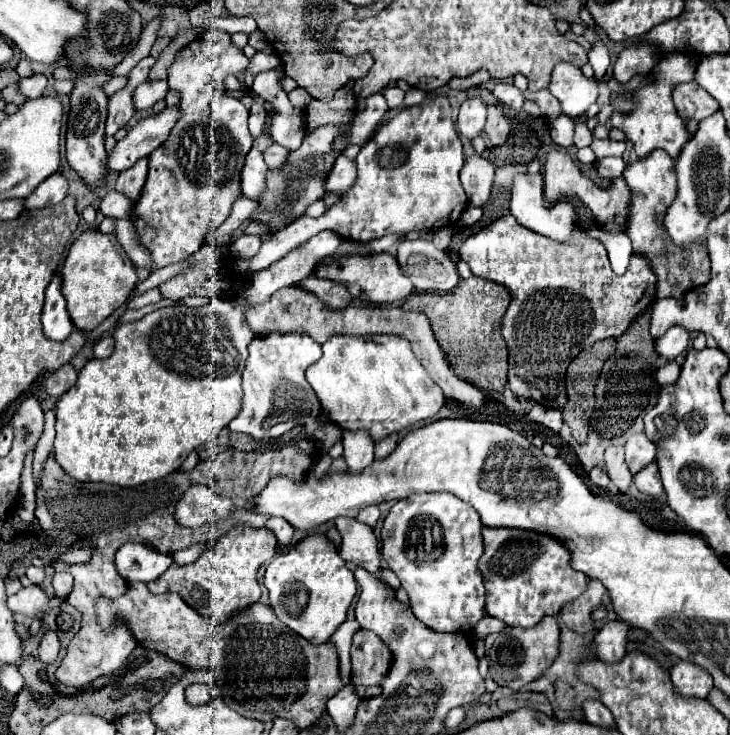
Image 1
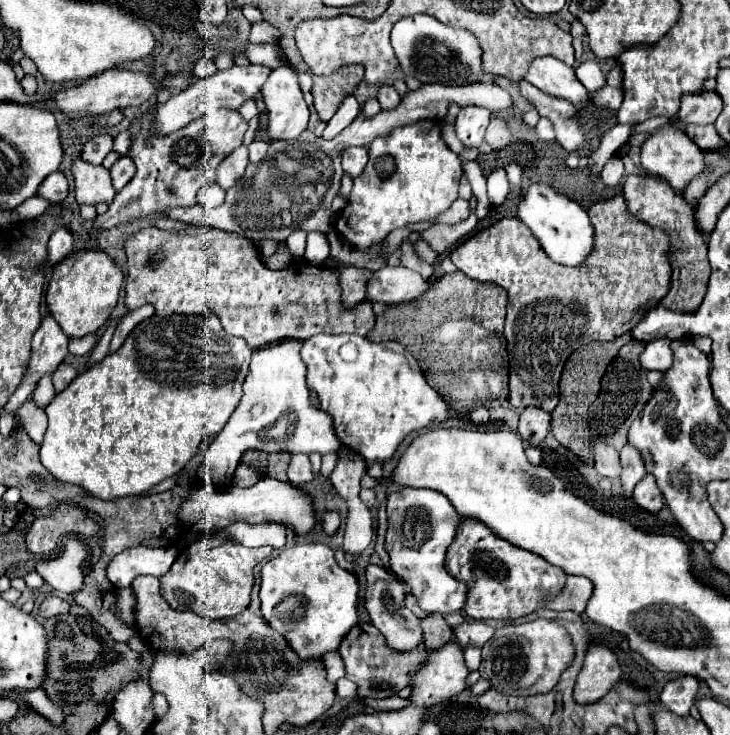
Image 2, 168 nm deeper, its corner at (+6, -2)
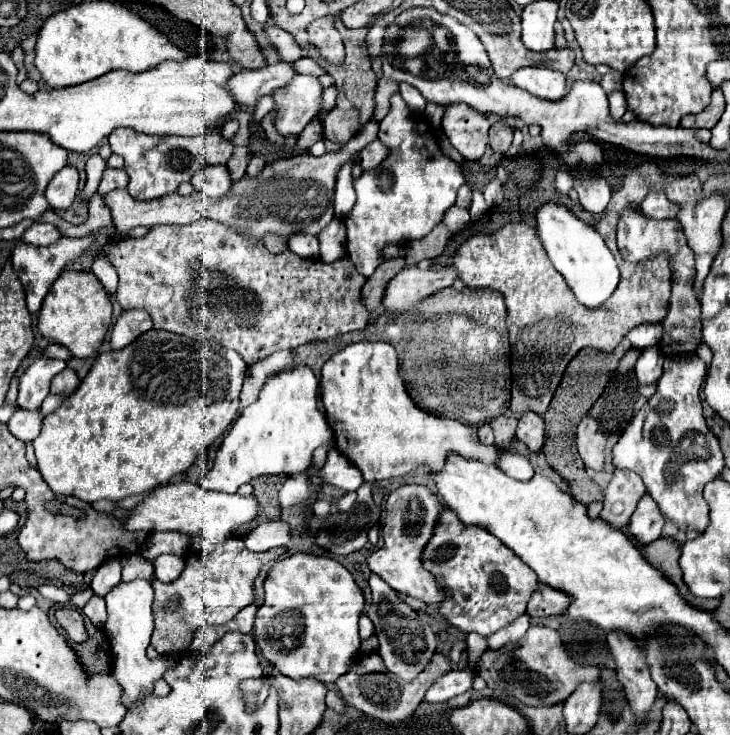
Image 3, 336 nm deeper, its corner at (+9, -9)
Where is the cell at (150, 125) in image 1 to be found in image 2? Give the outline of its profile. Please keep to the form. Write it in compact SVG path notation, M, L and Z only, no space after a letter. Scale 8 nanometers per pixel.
M245 65L245 67L231 67L227 71L217 71L213 77L209 79L201 79L199 83L193 83L191 87L187 87L185 91L175 93L167 103L155 103L149 109L151 115L151 127L149 127L149 135L155 137L167 137L179 129L183 129L185 125L189 125L193 119L197 119L199 115L203 115L209 109L219 109L219 107L229 107L229 109L239 109L247 99L253 99L259 93L259 87L265 83L267 75L269 75L269 67L265 65Z

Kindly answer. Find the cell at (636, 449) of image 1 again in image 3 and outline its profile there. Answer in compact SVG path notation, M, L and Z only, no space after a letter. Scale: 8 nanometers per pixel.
M614 470L612 480L604 488L604 508L600 512L600 518L614 528L624 528L644 494L644 482L640 482L634 472Z

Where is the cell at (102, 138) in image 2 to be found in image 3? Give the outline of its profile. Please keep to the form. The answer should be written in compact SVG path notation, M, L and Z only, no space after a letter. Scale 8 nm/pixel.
M98 154L90 156L86 162L86 186L84 186L84 198L90 198L96 194L96 188L100 184L102 172L106 170L106 160L102 160Z

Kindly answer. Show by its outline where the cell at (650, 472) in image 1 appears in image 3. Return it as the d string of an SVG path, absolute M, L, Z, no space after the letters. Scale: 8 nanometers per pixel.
M646 494L638 502L636 512L632 514L628 530L638 544L650 544L660 538L662 526L664 526L664 516L660 514L660 508L656 506L656 502L652 502L652 496Z

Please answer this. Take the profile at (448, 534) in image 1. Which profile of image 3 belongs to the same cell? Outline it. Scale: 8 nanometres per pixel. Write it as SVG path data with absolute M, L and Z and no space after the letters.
M406 484L396 488L386 500L386 522L382 528L384 546L374 550L366 558L368 568L380 578L384 578L390 588L394 588L398 594L412 596L426 604L440 604L444 600L444 592L436 586L432 574L428 574L420 566L420 550L424 550L424 542L428 542L428 538L432 536L432 526L436 524L440 510L442 504L428 486Z

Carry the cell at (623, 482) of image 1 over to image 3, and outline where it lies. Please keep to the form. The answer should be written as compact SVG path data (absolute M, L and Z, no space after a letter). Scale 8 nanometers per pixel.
M584 416L578 424L576 432L576 448L584 464L592 470L602 470L604 466L604 446L606 446L606 434L592 416Z

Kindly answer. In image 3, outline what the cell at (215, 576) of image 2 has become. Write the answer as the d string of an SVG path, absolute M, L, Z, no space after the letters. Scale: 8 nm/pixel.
M226 538L212 552L196 552L186 558L184 574L164 584L158 579L151 583L154 590L152 605L156 620L151 645L158 654L178 654L184 652L196 630L204 626L218 626L230 622L244 606L254 600L254 580L258 578L262 566L276 558L276 550L270 552L250 552L240 538Z

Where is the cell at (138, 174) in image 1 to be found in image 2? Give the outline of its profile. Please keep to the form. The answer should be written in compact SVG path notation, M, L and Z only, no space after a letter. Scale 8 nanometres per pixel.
M123 155L109 171L111 171L111 179L113 179L113 189L121 191L135 175L135 163L129 155Z

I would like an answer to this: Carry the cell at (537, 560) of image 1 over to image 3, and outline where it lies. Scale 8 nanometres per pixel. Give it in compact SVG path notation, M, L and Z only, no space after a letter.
M442 510L438 516L432 538L422 550L422 566L436 578L438 586L444 590L444 600L440 602L440 616L448 620L454 628L464 634L476 632L482 636L490 636L500 628L514 622L520 614L526 612L526 604L538 586L538 578L530 566L526 566L508 546L504 546L496 536L478 526L464 526L454 510Z

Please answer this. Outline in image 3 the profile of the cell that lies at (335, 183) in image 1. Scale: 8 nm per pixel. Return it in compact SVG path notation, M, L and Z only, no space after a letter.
M374 140L372 144L368 144L368 146L360 152L358 162L360 162L360 166L362 166L364 170L374 170L374 168L380 166L388 156L390 156L390 148L384 146L380 140Z

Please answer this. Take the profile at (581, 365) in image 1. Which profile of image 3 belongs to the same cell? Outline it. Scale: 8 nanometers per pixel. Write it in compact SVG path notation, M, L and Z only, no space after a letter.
M622 342L612 354L604 354L600 350L594 348L584 348L580 350L572 362L568 364L568 370L564 372L564 378L550 402L548 412L544 414L544 422L546 422L546 442L544 442L544 456L550 464L550 468L554 468L560 478L568 484L570 494L582 502L584 506L588 506L590 502L602 502L604 492L588 478L586 474L586 466L582 462L582 458L576 454L576 426L582 420L582 416L588 414L588 410L592 408L592 404L600 398L600 394L604 392L610 376L616 372L620 358L624 356L624 352L630 348L628 342Z

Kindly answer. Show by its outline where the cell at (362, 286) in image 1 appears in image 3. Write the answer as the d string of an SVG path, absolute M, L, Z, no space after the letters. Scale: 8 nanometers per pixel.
M418 266L404 268L400 274L396 274L396 278L392 278L392 284L388 284L382 304L386 310L392 312L410 310L430 294L452 286L456 278L458 278L458 270L454 266L442 270L434 270L434 268L420 270Z

